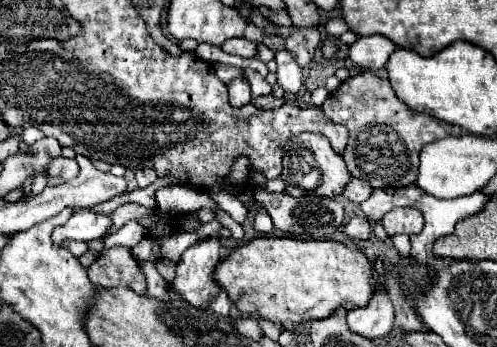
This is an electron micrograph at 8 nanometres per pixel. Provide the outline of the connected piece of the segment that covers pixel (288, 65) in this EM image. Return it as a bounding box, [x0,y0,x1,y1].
[275,50,304,93]

